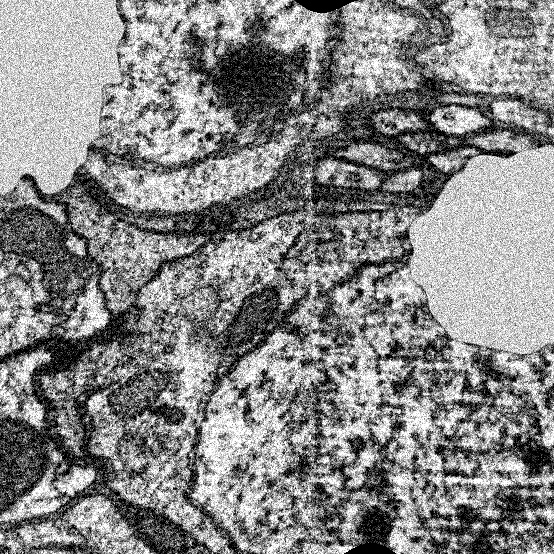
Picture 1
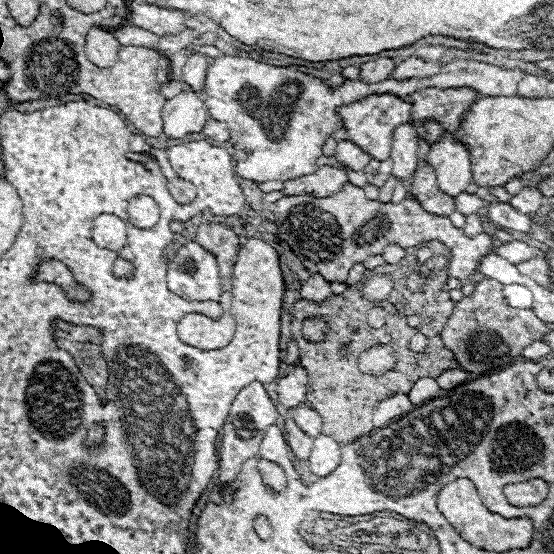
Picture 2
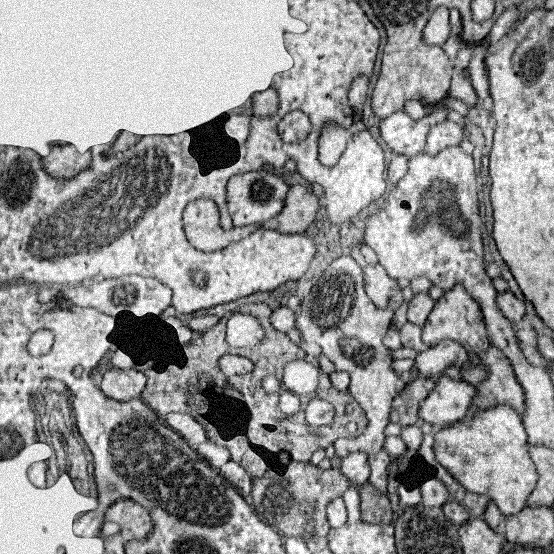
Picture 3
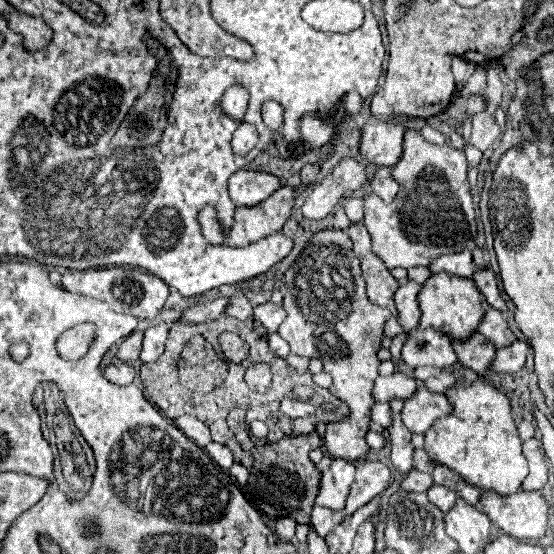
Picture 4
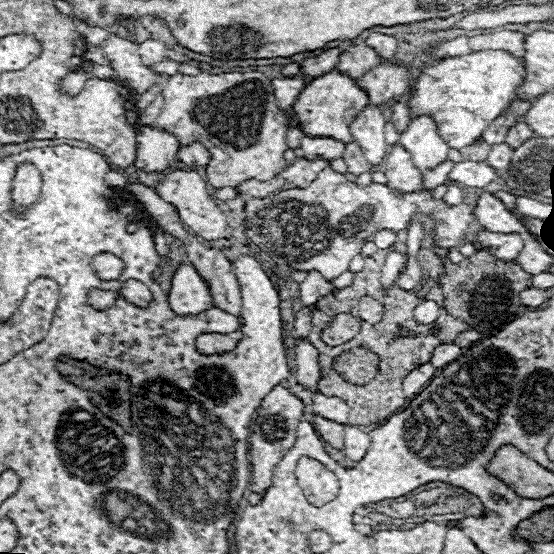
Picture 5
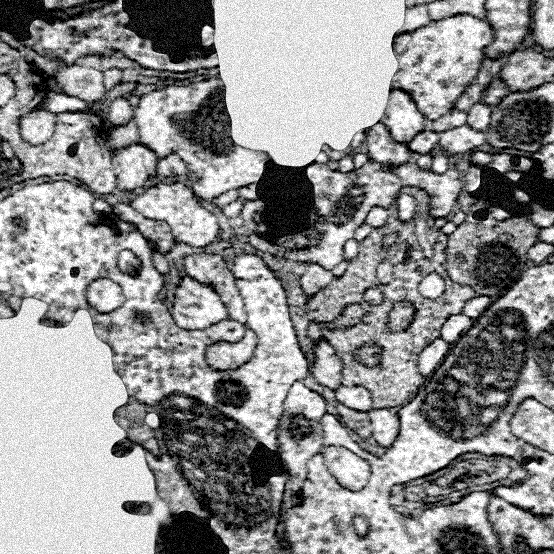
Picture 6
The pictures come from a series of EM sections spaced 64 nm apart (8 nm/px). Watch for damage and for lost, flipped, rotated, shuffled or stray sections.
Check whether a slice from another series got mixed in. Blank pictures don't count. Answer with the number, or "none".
1

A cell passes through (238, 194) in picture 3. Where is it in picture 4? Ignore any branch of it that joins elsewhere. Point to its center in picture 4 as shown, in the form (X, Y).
(247, 189)

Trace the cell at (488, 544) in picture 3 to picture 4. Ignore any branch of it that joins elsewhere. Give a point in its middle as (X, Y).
(467, 525)

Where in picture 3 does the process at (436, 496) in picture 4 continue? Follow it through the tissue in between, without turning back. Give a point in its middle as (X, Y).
(457, 513)

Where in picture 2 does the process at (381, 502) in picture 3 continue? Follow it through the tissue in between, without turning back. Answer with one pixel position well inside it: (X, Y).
(535, 266)

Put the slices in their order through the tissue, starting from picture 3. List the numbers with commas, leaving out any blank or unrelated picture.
3, 2, 6, 5, 4

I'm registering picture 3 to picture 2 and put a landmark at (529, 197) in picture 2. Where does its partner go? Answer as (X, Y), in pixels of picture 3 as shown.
(434, 489)

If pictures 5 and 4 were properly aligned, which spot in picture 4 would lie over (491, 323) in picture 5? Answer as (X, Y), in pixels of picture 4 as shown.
(257, 495)

